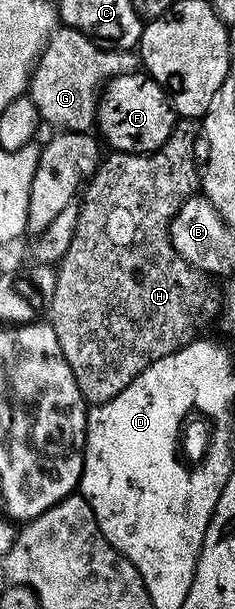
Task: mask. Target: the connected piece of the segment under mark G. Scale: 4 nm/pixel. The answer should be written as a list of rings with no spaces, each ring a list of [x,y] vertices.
[[[66,28],[56,29],[55,33],[47,41],[34,70],[31,71],[29,83],[29,96],[37,108],[40,119],[47,122],[51,128],[62,128],[63,130],[77,130],[87,132],[96,125],[99,112],[99,100],[97,95],[101,87],[110,82],[112,78],[122,74],[133,74],[140,69],[141,63],[138,53],[126,50],[105,50],[91,38],[86,38],[80,30],[69,30]]]

